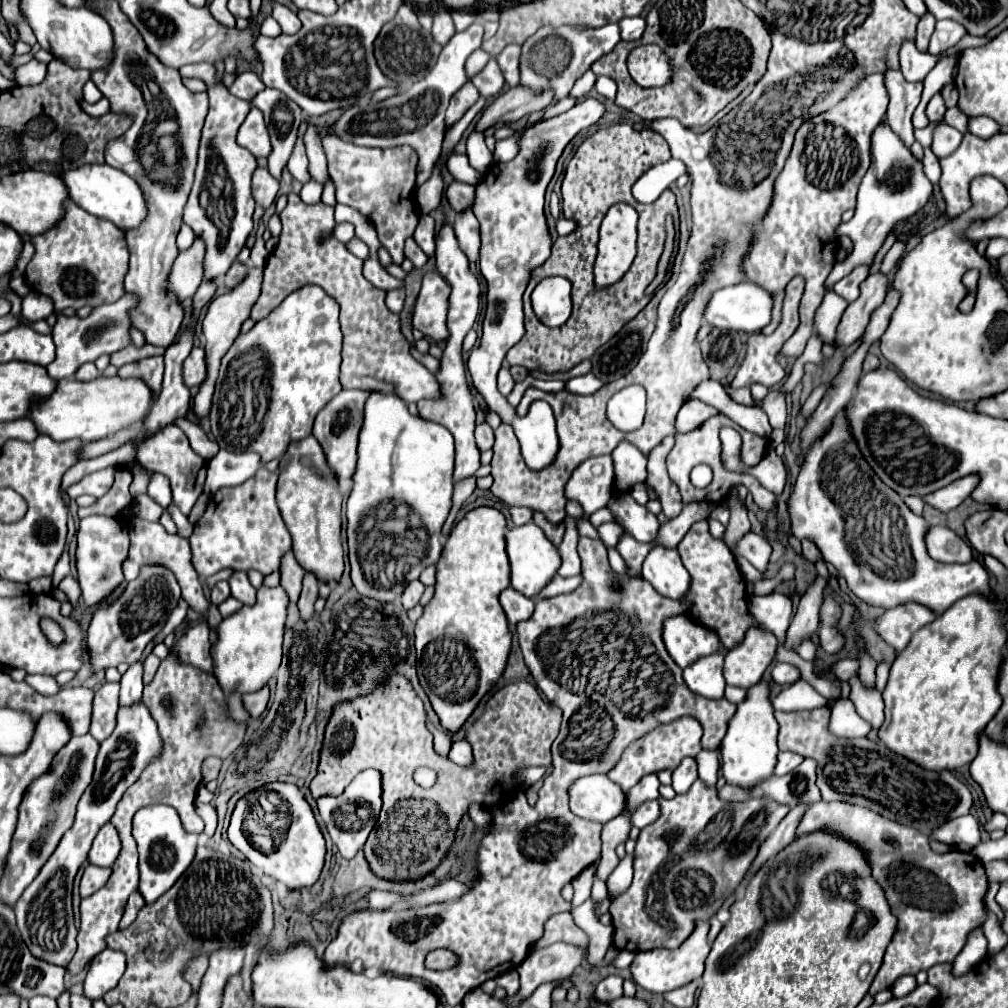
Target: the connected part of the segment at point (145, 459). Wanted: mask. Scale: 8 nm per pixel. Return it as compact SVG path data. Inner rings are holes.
M169 425L163 431L159 431L157 435L141 441L137 445L137 463L149 471L157 471L169 477L171 481L171 491L173 491L173 503L187 515L191 511L191 507L195 505L197 497L203 491L203 483L205 483L205 471L207 471L207 463L191 449L189 439L185 437L185 433L175 427Z

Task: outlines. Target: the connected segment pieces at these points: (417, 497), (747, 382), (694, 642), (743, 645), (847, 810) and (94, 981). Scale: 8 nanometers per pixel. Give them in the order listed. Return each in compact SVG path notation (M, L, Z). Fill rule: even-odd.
M369 391L365 401L365 419L359 433L357 464L353 475L353 489L347 499L347 537L349 537L349 559L351 579L363 597L379 601L393 601L399 595L369 595L369 581L361 575L361 563L357 557L357 527L369 509L383 501L405 501L411 503L413 511L421 517L425 529L433 535L441 535L441 527L451 511L453 495L453 463L455 447L453 435L419 415L411 415L407 405L395 393Z
M795 277L789 281L787 289L785 289L785 303L783 303L783 321L781 325L777 327L777 331L767 337L763 333L757 333L757 335L751 335L749 341L747 341L747 355L737 371L737 377L733 379L731 387L733 389L741 389L741 387L751 387L755 383L761 383L765 387L777 387L777 383L781 381L781 365L777 365L777 353L781 351L781 345L795 333L797 325L799 325L799 313L797 313L797 307L799 307L799 301L801 301L801 295L803 295L803 279L801 277Z
M685 615L665 619L661 637L665 641L669 655L681 669L691 665L699 657L713 655L713 653L725 653L721 639L717 639L713 631L693 621L687 621Z
M751 627L743 641L725 653L725 681L727 685L749 689L755 685L771 665L777 649L777 637L763 629Z
M819 801L811 805L801 819L797 835L811 833L819 827L837 829L865 845L879 883L889 897L889 905L899 919L895 935L885 951L883 965L869 989L871 995L889 989L901 975L917 975L933 965L953 963L965 947L971 931L983 927L987 921L985 893L989 883L983 863L971 853L951 851L937 855L929 847L929 837L917 829L889 821L869 809L861 809L859 805L839 801ZM921 929L927 931L927 943L923 945L913 939Z
M103 949L89 963L85 977L85 997L99 999L109 989L117 987L117 981L125 973L125 955L113 949Z

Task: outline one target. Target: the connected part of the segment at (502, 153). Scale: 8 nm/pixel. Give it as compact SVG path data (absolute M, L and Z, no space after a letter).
M515 133L513 137L509 137L509 139L505 139L505 141L497 141L495 151L493 151L495 163L507 163L507 161L511 161L511 159L517 155L519 135L521 135L521 133Z

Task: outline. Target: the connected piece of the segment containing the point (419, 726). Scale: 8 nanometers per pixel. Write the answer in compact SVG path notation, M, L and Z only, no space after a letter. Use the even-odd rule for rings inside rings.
M389 671L385 673L383 681L375 685L371 693L347 699L333 707L329 723L325 727L323 747L319 751L317 775L313 777L309 789L315 799L319 799L321 795L339 795L356 776L357 771L363 771L367 767L377 769L381 773L383 807L377 825L367 839L371 873L379 879L393 883L421 881L425 875L433 873L437 865L441 865L441 861L447 857L449 847L455 843L459 823L469 813L469 807L473 803L479 803L485 809L505 805L511 801L511 797L515 797L519 789L519 781L515 777L519 769L551 765L551 743L559 733L559 725L561 725L561 711L555 705L547 703L535 685L527 681L509 683L501 687L495 695L491 695L491 699L485 703L481 717L473 721L473 725L467 729L465 737L473 747L473 763L469 767L461 767L433 749L433 735L425 727L423 701L417 697L407 677L399 675L397 671ZM417 767L429 767L437 773L433 787L425 789L415 783L413 775Z

